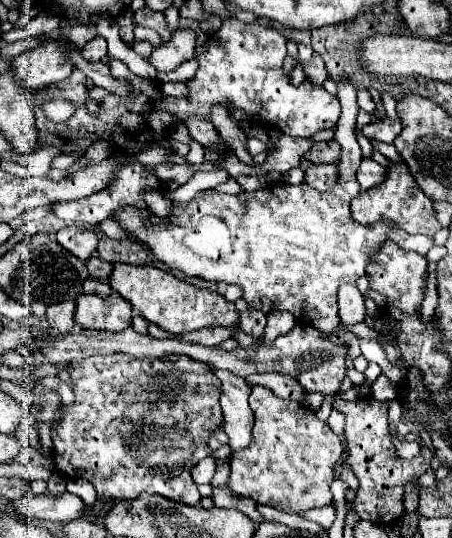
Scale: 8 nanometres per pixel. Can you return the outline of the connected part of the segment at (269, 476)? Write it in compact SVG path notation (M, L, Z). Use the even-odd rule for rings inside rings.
M253 386L249 402L255 414L253 440L251 440L251 446L247 446L247 450L239 450L229 456L231 476L227 480L227 486L239 496L249 496L255 502L273 506L281 512L303 514L311 508L327 506L331 502L329 486L333 482L333 464L339 460L343 450L339 436L329 428L327 422L321 422L313 410L305 408L299 402L277 398L265 386Z

